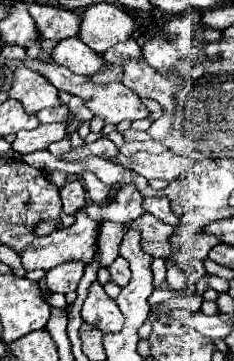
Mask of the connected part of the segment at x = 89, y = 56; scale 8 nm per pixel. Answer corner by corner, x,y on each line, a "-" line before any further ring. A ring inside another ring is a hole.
66,38
66,40
60,40
54,48
52,48
52,60
56,64
62,64
66,68
70,68
72,72
76,74
82,74
82,76
94,76
98,74
104,66
110,70
112,66
106,64
104,56
90,50
84,42
80,42
80,38

